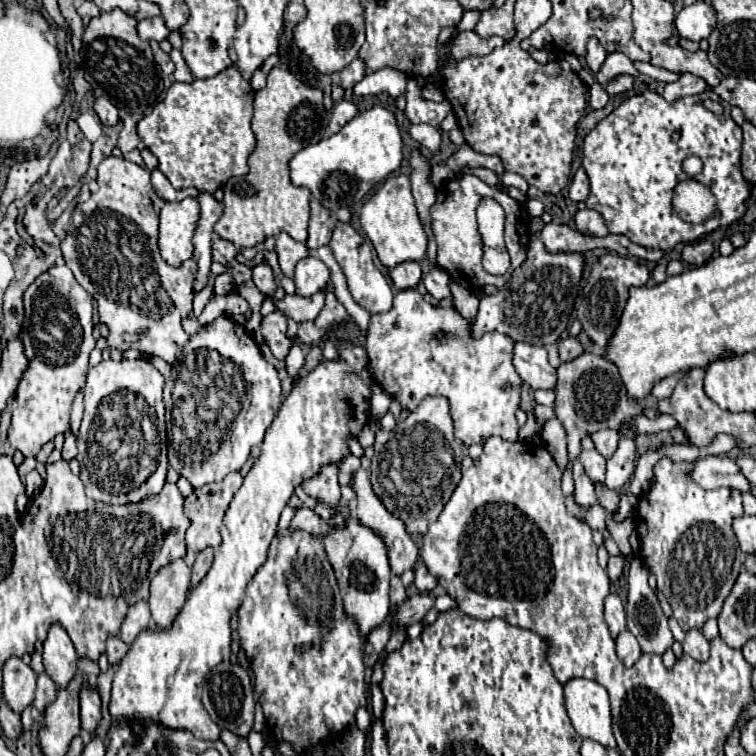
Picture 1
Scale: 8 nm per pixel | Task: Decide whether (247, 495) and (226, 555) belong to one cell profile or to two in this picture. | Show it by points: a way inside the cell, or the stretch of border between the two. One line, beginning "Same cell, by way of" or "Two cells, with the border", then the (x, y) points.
Same cell, by way of (251, 516)

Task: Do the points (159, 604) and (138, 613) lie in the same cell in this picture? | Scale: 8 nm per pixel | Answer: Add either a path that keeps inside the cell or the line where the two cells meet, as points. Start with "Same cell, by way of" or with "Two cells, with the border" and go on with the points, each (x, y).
Two cells, with the border (147, 601), (153, 619), (154, 627)

